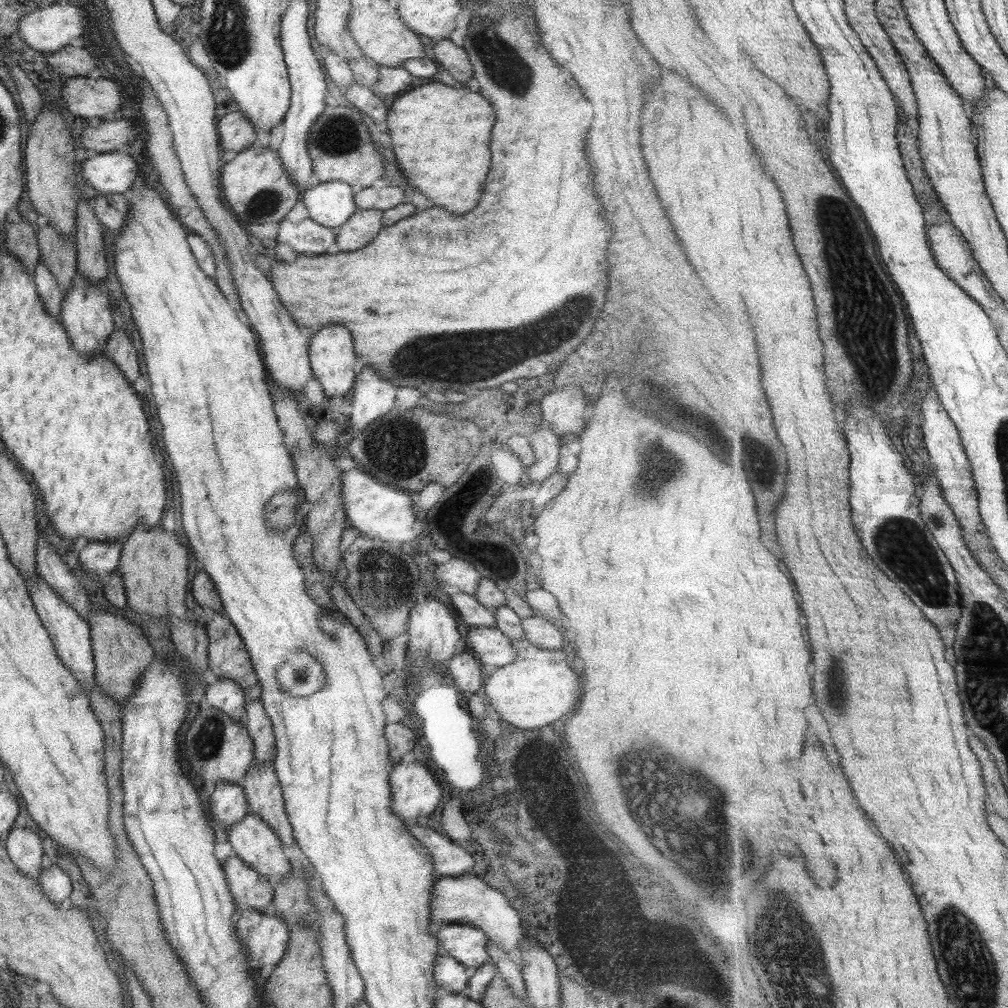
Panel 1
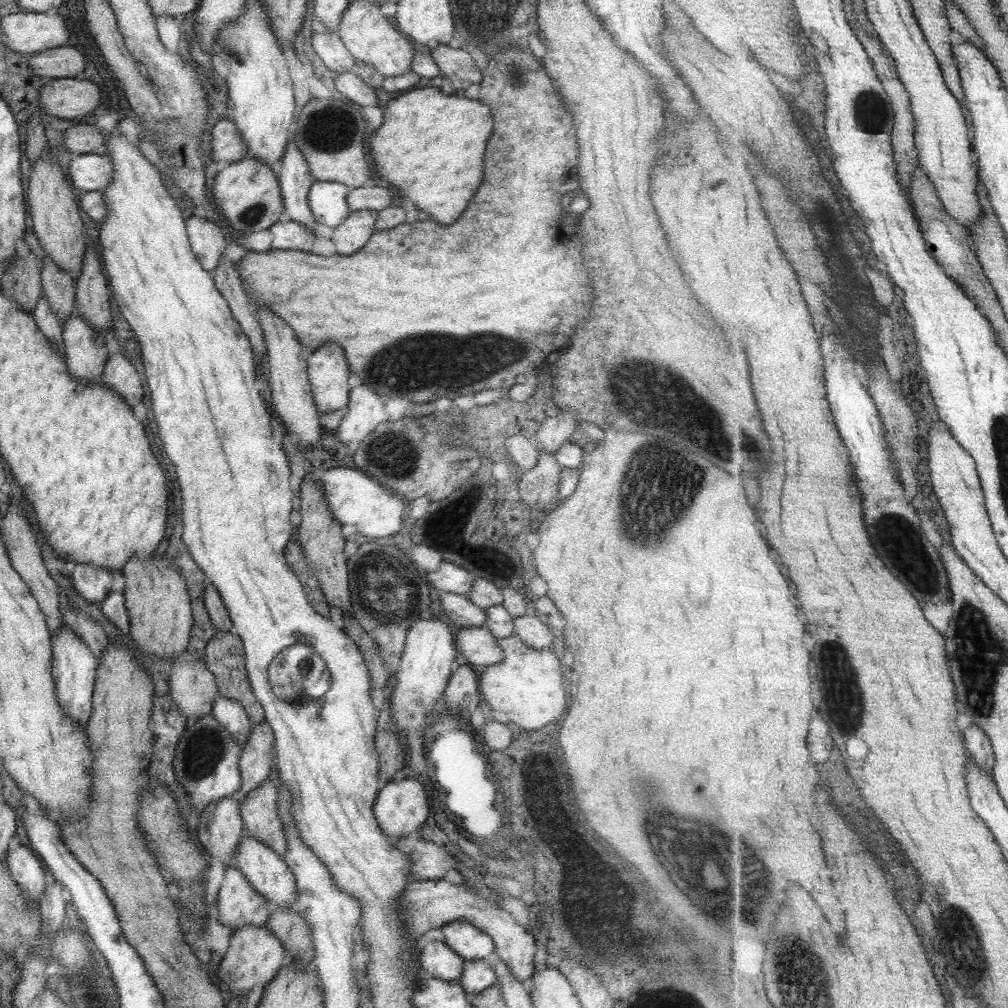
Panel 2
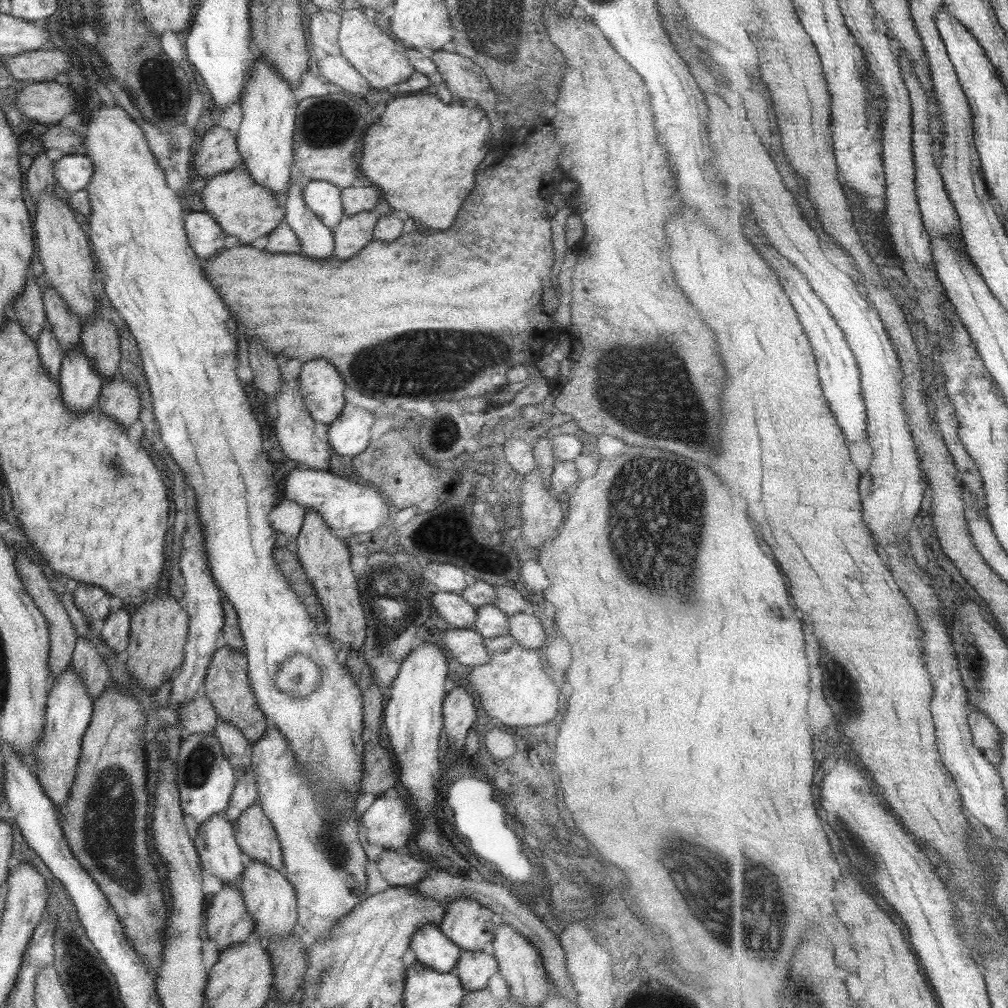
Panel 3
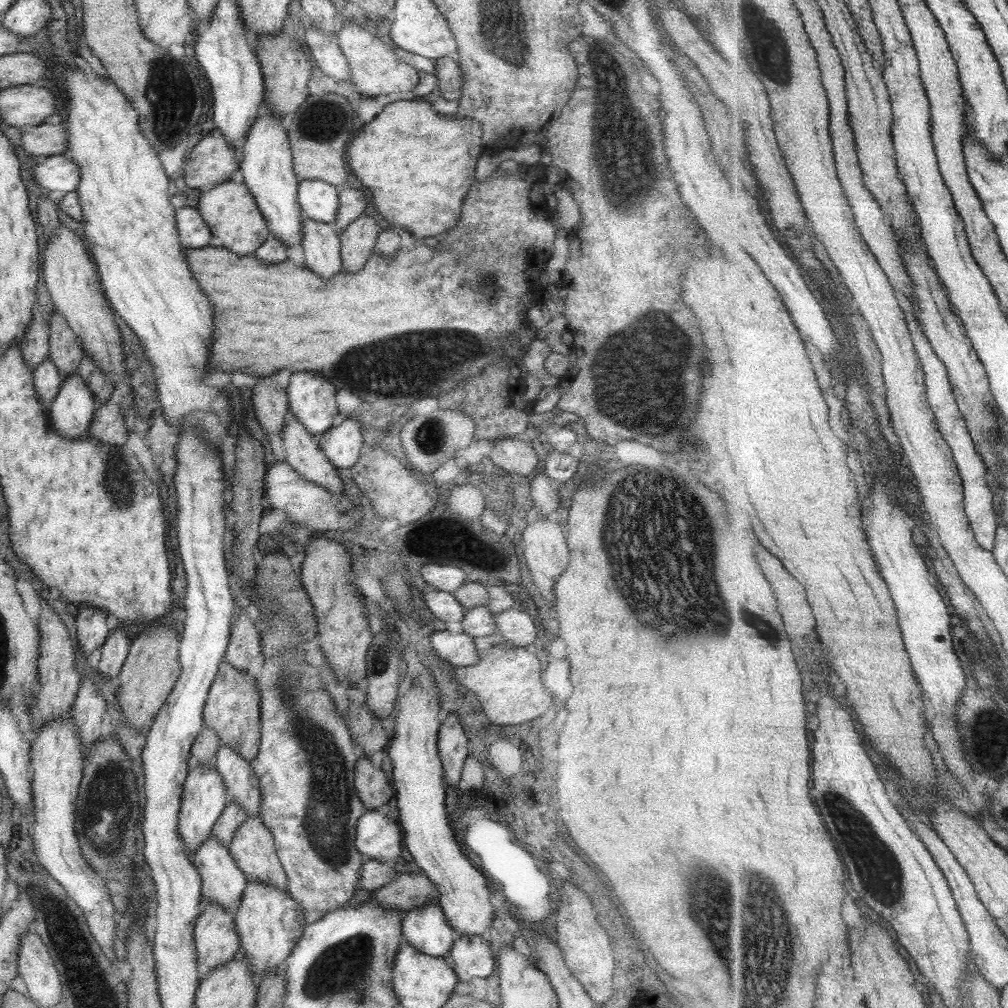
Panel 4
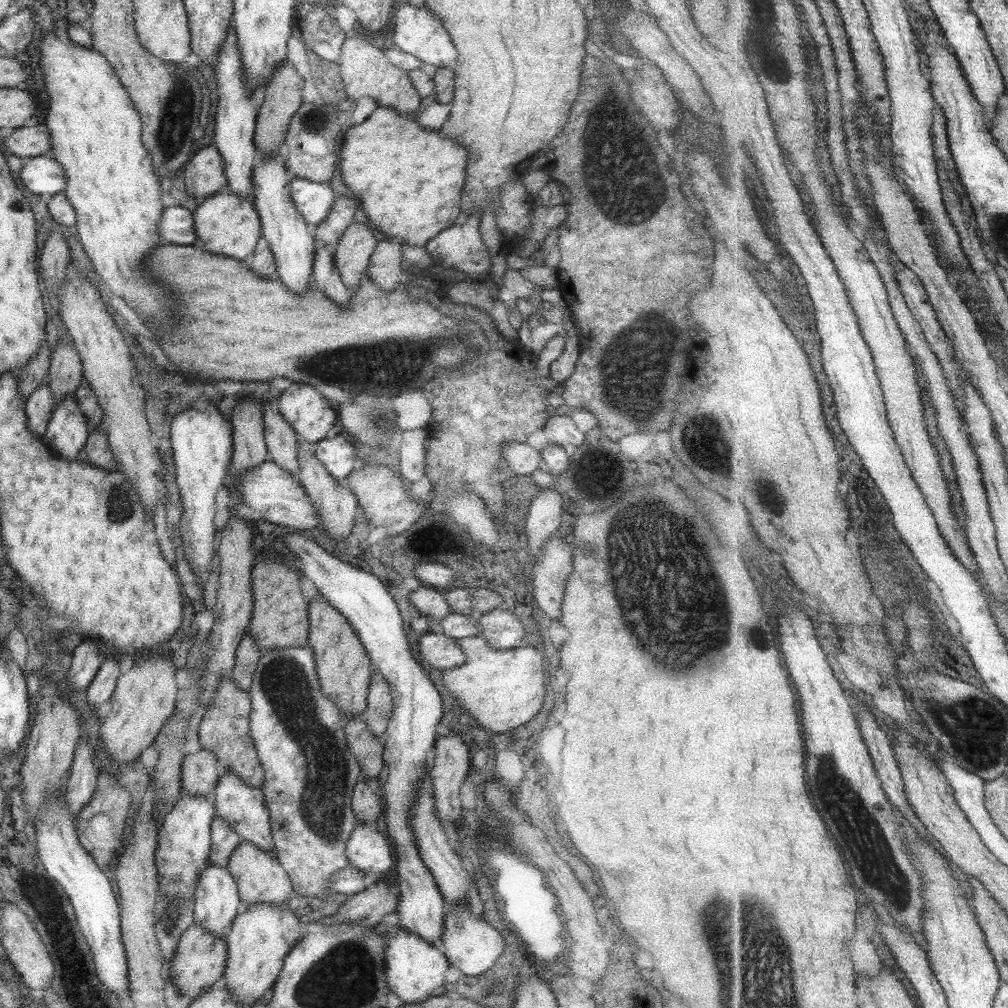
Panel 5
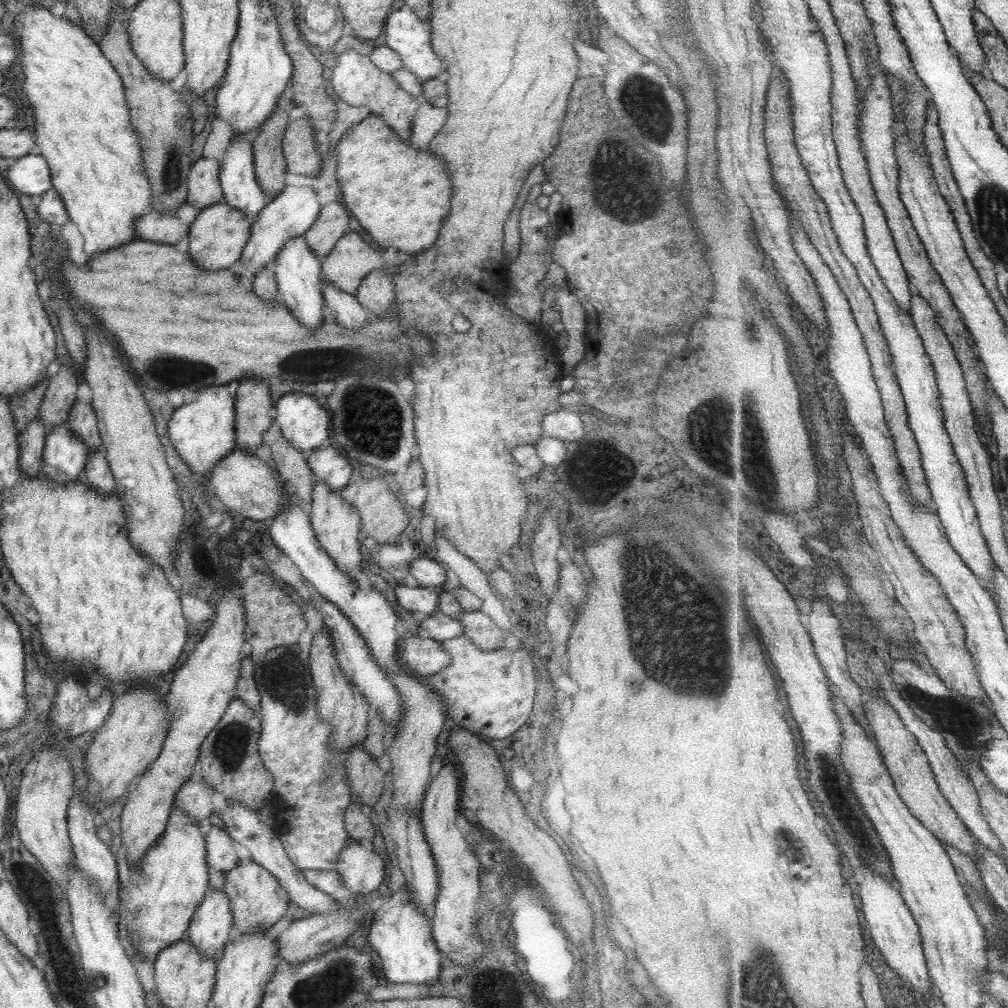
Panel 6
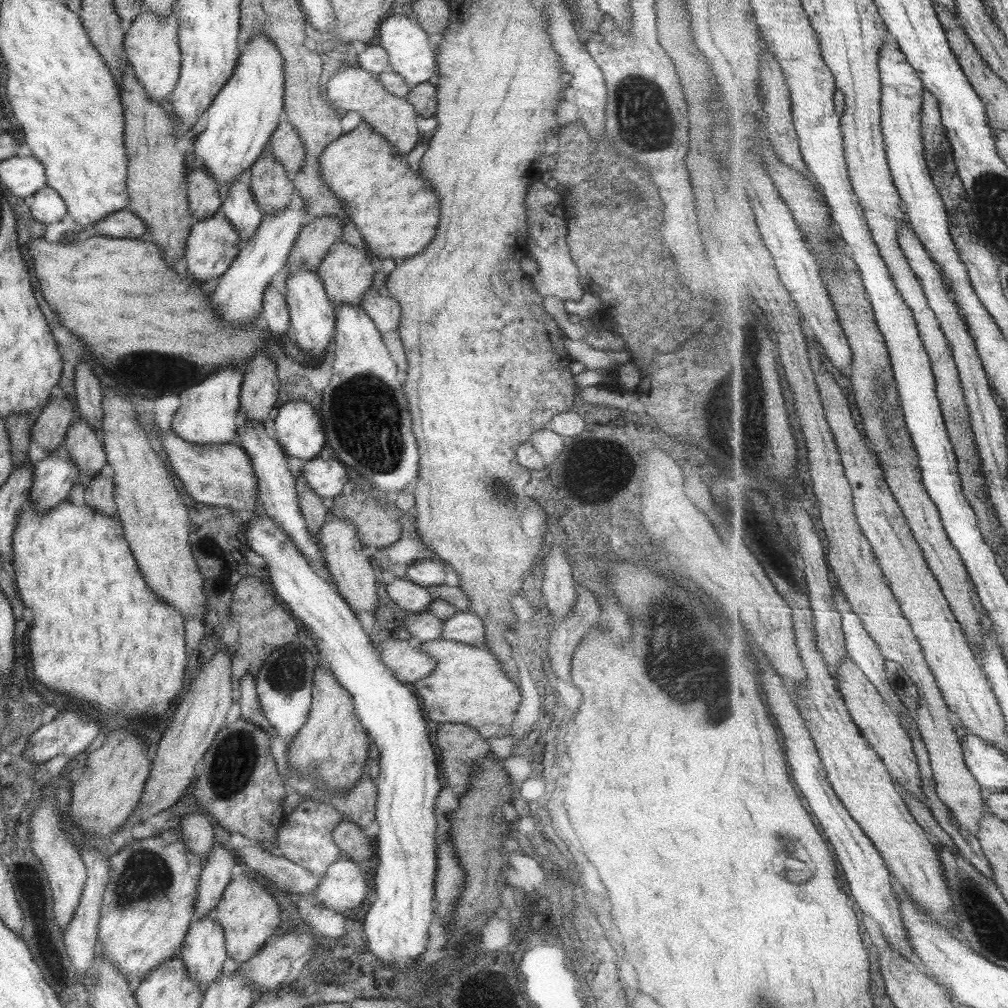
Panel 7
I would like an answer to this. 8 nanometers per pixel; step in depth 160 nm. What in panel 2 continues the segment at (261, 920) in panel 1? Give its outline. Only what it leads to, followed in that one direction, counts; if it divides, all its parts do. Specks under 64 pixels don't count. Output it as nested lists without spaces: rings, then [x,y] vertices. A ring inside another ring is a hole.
[[[245,925],[231,932],[228,938],[227,952],[223,954],[216,977],[221,988],[225,988],[233,998],[243,999],[257,984],[266,984],[277,974],[277,971],[285,965],[288,957],[283,951],[279,940],[264,927]]]

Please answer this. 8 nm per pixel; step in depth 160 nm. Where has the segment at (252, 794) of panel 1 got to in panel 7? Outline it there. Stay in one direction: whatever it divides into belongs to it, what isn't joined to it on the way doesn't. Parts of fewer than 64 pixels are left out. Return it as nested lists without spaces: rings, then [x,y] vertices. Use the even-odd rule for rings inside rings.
[[[236,870],[227,887],[223,889],[218,905],[212,915],[215,923],[223,931],[223,944],[227,957],[237,964],[248,962],[259,953],[265,941],[277,933],[282,913],[272,893],[244,875],[244,870]]]

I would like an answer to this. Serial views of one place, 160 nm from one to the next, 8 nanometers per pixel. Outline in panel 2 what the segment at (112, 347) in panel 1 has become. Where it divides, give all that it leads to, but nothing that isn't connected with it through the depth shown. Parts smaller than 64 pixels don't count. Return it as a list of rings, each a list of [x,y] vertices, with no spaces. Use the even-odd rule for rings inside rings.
[[[118,351],[106,358],[99,383],[117,394],[131,409],[140,403],[142,391],[137,371]]]

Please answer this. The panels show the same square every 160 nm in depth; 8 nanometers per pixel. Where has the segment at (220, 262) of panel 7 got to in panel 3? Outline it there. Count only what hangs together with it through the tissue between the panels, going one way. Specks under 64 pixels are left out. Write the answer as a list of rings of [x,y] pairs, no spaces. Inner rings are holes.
[[[247,171],[221,172],[205,181],[201,190],[201,208],[221,228],[225,236],[248,245],[260,236],[266,236],[279,224],[283,208],[269,190],[251,180]]]

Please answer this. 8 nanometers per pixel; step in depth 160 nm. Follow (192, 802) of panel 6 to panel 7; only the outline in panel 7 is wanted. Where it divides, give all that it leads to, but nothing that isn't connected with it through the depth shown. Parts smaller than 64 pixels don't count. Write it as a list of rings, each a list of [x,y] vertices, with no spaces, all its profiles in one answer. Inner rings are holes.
[[[190,812],[179,822],[179,829],[187,850],[204,863],[214,844],[213,830],[207,816],[201,812]]]

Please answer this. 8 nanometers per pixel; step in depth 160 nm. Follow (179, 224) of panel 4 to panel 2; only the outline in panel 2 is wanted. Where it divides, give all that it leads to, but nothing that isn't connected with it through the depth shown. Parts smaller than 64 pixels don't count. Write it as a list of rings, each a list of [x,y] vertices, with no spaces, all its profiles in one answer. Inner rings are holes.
[[[195,216],[186,217],[185,229],[191,252],[206,271],[211,270],[225,250],[226,241],[221,230],[206,218]]]

